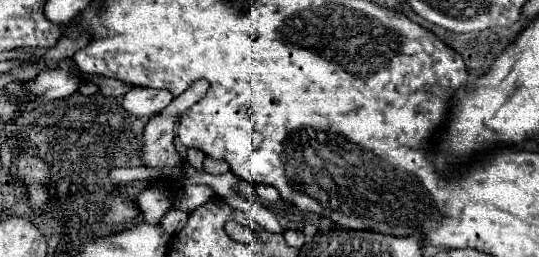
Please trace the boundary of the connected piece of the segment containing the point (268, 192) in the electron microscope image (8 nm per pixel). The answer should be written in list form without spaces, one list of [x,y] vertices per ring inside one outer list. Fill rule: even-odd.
[[[256,185],[256,193],[258,193],[260,199],[270,201],[270,203],[276,203],[280,199],[280,193],[270,185]]]

